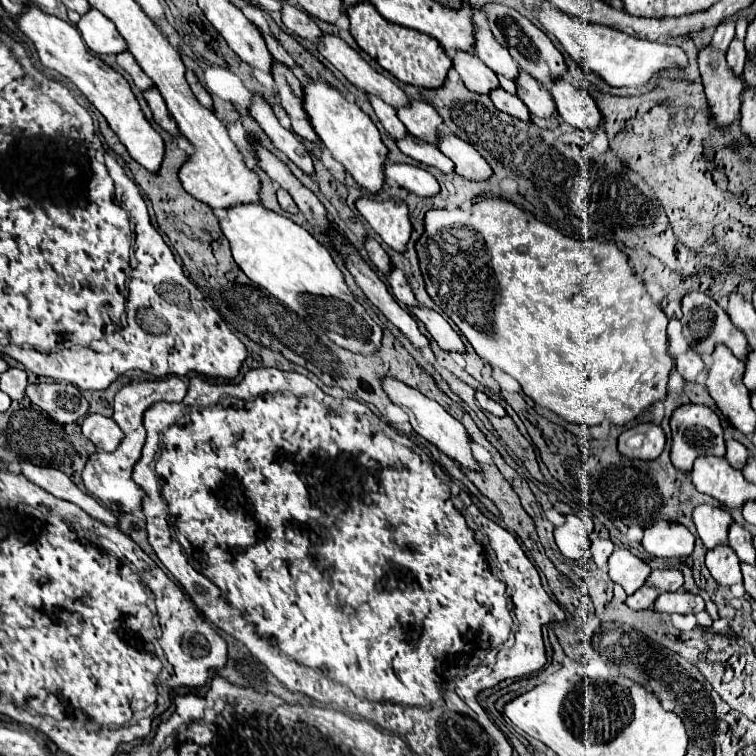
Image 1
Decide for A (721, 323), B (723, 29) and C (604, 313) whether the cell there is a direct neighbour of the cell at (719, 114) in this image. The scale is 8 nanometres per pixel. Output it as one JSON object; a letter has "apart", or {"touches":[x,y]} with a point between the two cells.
{"A":"apart","B":{"touches":[717,48]},"C":"apart"}

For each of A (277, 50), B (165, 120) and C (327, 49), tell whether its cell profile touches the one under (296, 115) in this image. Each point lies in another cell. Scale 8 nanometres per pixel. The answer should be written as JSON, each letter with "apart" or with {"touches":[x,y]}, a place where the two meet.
{"A":{"touches":[283,64]},"B":"apart","C":"apart"}

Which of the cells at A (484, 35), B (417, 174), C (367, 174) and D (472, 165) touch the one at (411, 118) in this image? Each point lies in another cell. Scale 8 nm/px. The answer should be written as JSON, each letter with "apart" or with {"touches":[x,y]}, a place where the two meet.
{"A":"apart","B":"apart","C":"apart","D":{"touches":[436,134]}}

